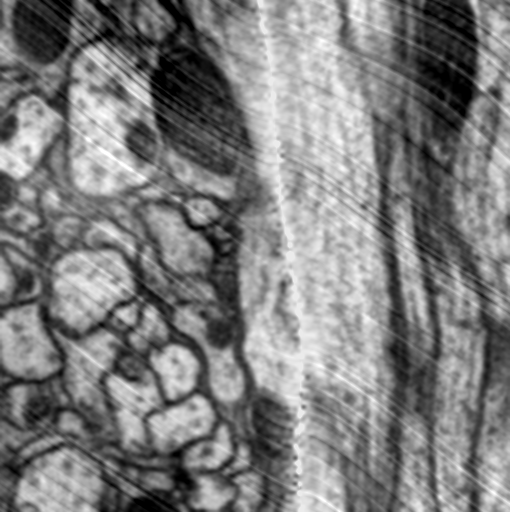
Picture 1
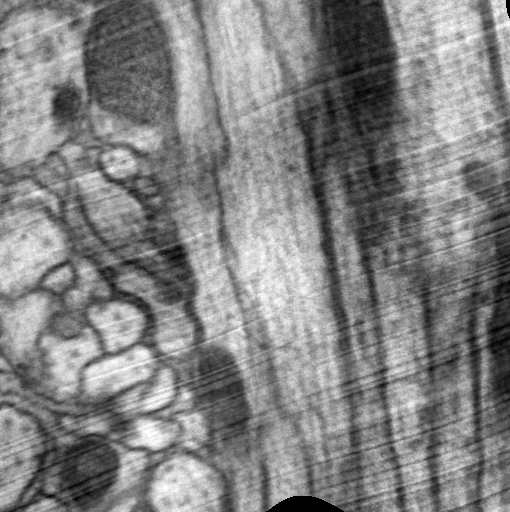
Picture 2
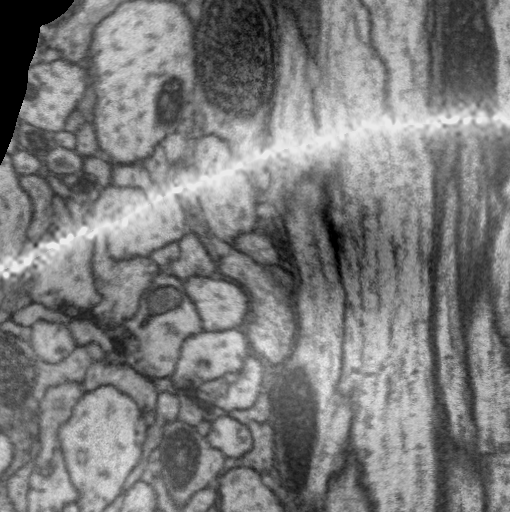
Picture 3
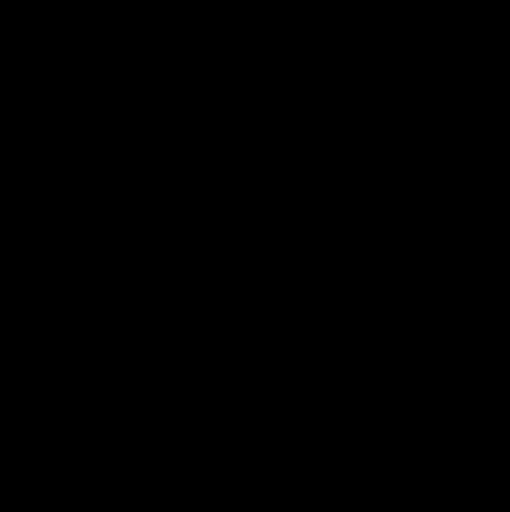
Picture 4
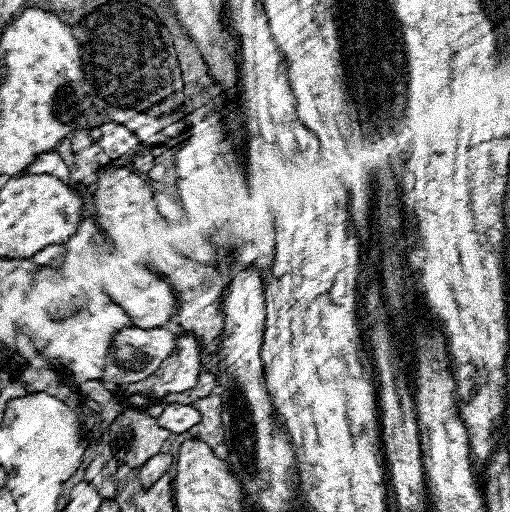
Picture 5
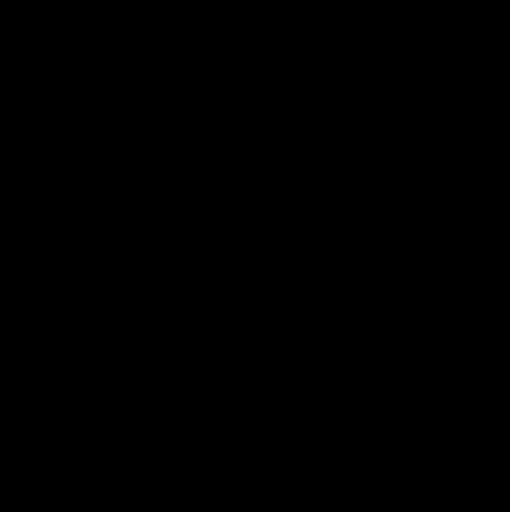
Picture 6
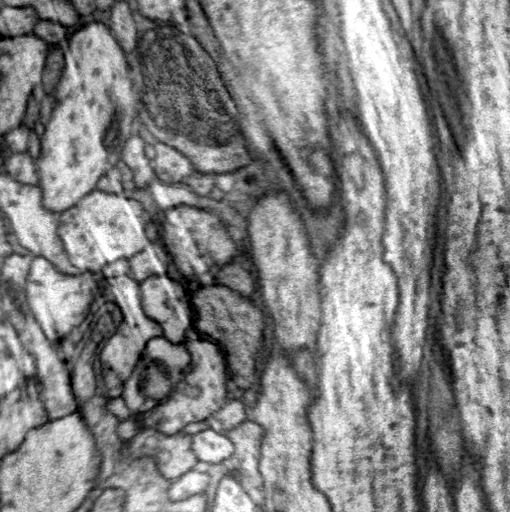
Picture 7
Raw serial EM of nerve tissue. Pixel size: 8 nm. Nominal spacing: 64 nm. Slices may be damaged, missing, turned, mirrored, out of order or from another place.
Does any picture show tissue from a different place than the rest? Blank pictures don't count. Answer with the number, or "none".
none

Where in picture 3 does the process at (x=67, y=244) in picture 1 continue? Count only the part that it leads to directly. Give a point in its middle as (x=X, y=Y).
(x=99, y=172)

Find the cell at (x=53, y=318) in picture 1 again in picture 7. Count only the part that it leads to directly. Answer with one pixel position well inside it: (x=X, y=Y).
(x=104, y=229)

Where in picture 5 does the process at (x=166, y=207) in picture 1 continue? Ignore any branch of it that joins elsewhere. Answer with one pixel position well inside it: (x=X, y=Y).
(x=125, y=208)

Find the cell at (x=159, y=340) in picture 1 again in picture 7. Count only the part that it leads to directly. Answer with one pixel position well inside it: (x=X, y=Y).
(x=154, y=261)

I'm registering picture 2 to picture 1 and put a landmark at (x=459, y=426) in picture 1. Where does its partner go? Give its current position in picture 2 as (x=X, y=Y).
(x=409, y=374)

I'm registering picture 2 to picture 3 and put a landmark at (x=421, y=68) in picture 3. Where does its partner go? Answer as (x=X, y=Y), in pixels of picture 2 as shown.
(x=316, y=65)

